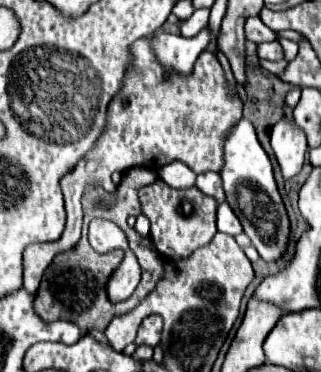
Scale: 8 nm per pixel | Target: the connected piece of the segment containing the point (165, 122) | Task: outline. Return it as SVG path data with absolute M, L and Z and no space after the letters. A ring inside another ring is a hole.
M139 39L131 45L131 65L127 65L125 71L125 81L121 91L111 99L109 103L109 111L107 111L107 125L101 133L101 137L97 139L97 143L93 145L93 149L75 165L75 169L71 169L71 173L63 175L59 185L63 191L63 199L65 199L65 211L67 211L67 225L65 231L61 235L61 239L53 241L53 243L35 243L29 245L23 251L23 287L27 289L27 293L35 293L39 287L39 281L43 277L43 271L51 265L53 257L61 251L67 251L71 247L75 247L81 239L81 223L83 223L83 213L81 213L81 195L85 191L85 185L103 185L105 189L109 185L113 185L111 175L115 171L125 173L133 167L147 167L147 169L159 169L171 161L181 161L185 163L191 171L205 173L205 171L219 171L223 167L223 139L225 133L241 119L241 109L243 109L243 101L239 97L239 93L233 93L227 77L223 73L221 63L217 61L217 57L209 51L203 51L195 63L193 75L201 73L201 83L189 83L189 79L193 75L180 76L174 71L165 77L163 67L157 63L155 55L151 53L151 39ZM133 69L141 71L139 75L133 75Z

